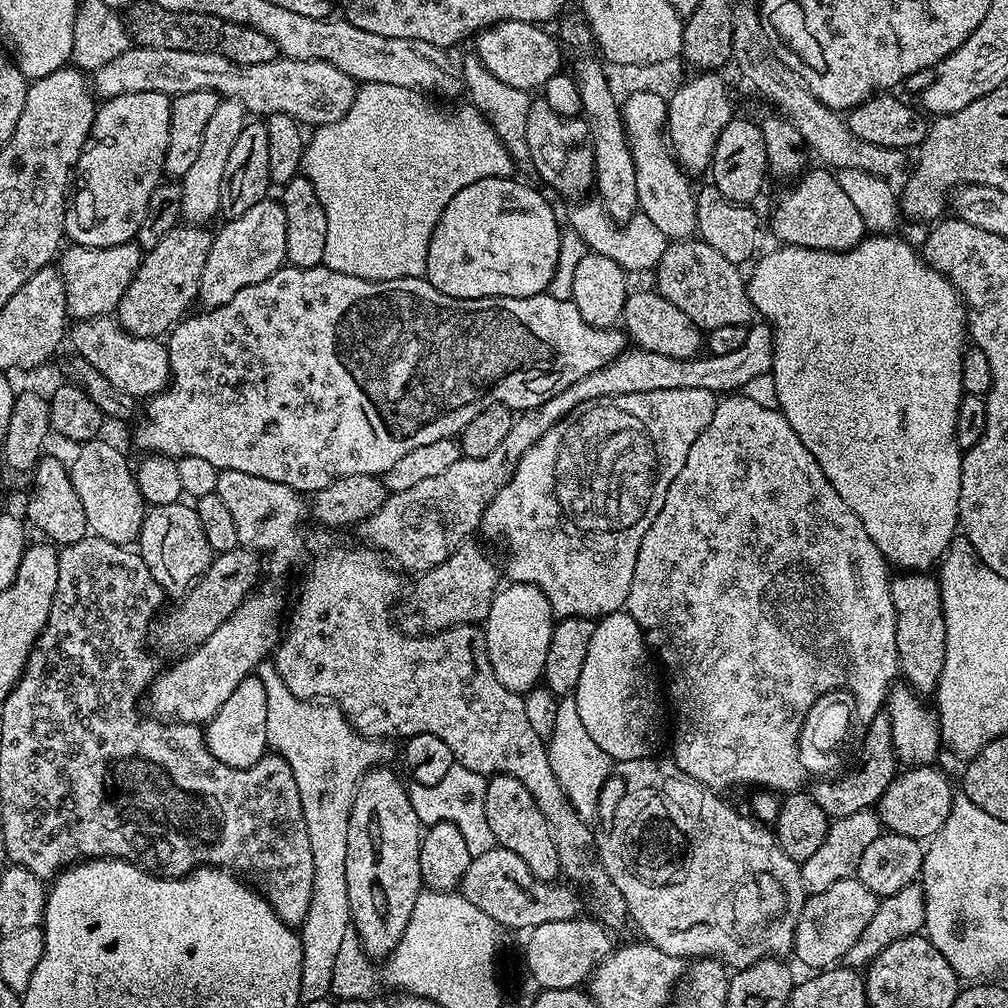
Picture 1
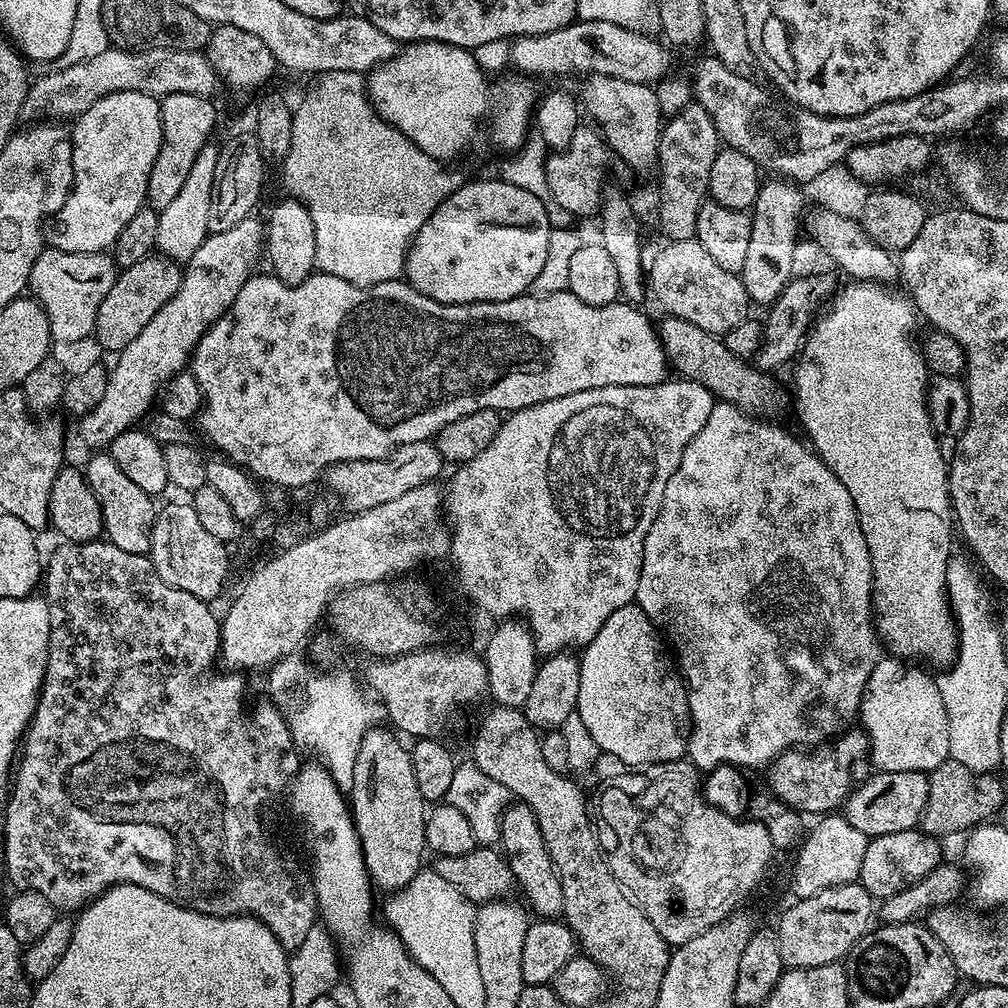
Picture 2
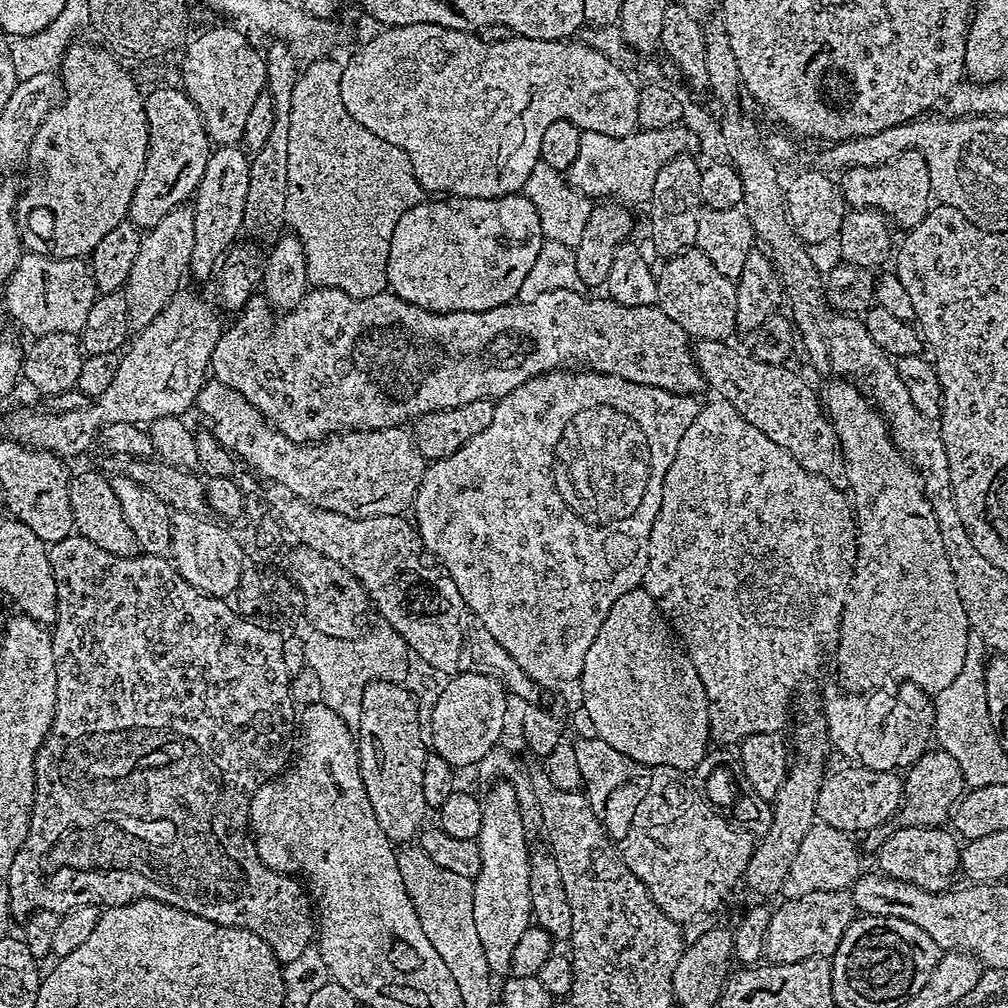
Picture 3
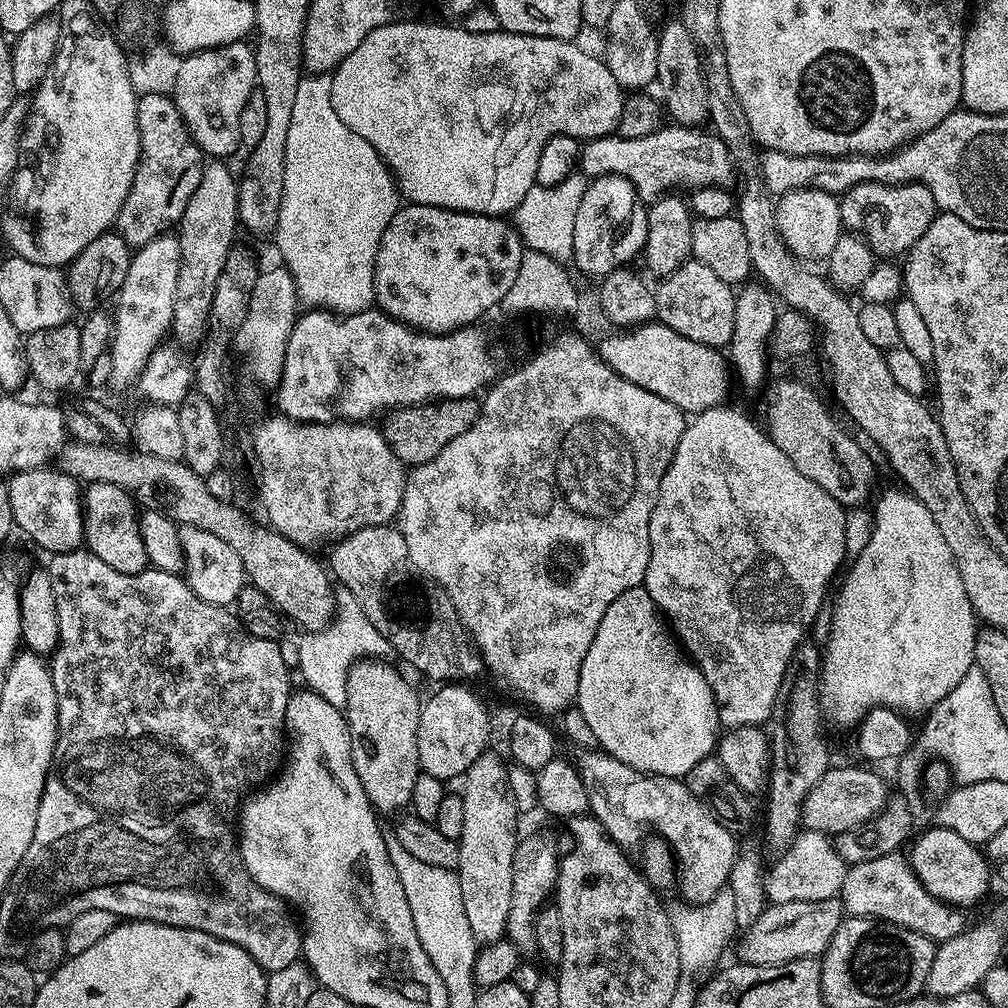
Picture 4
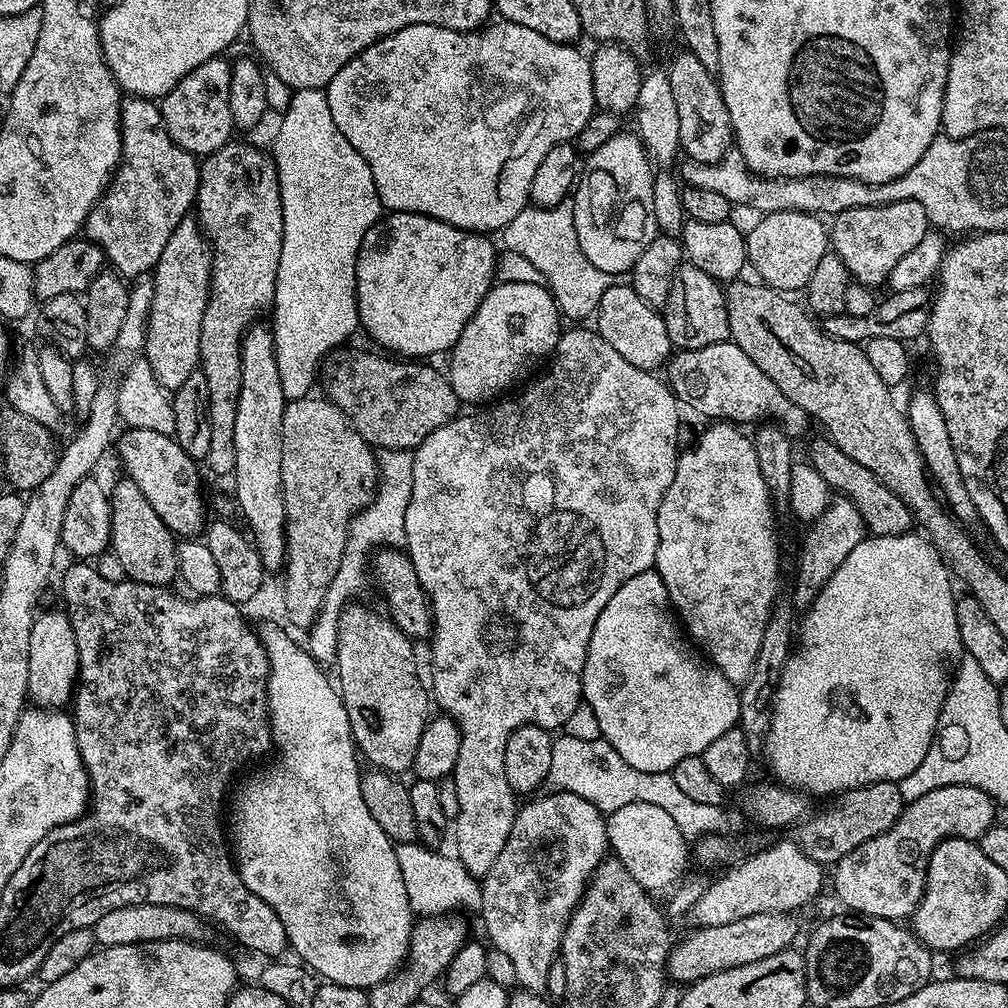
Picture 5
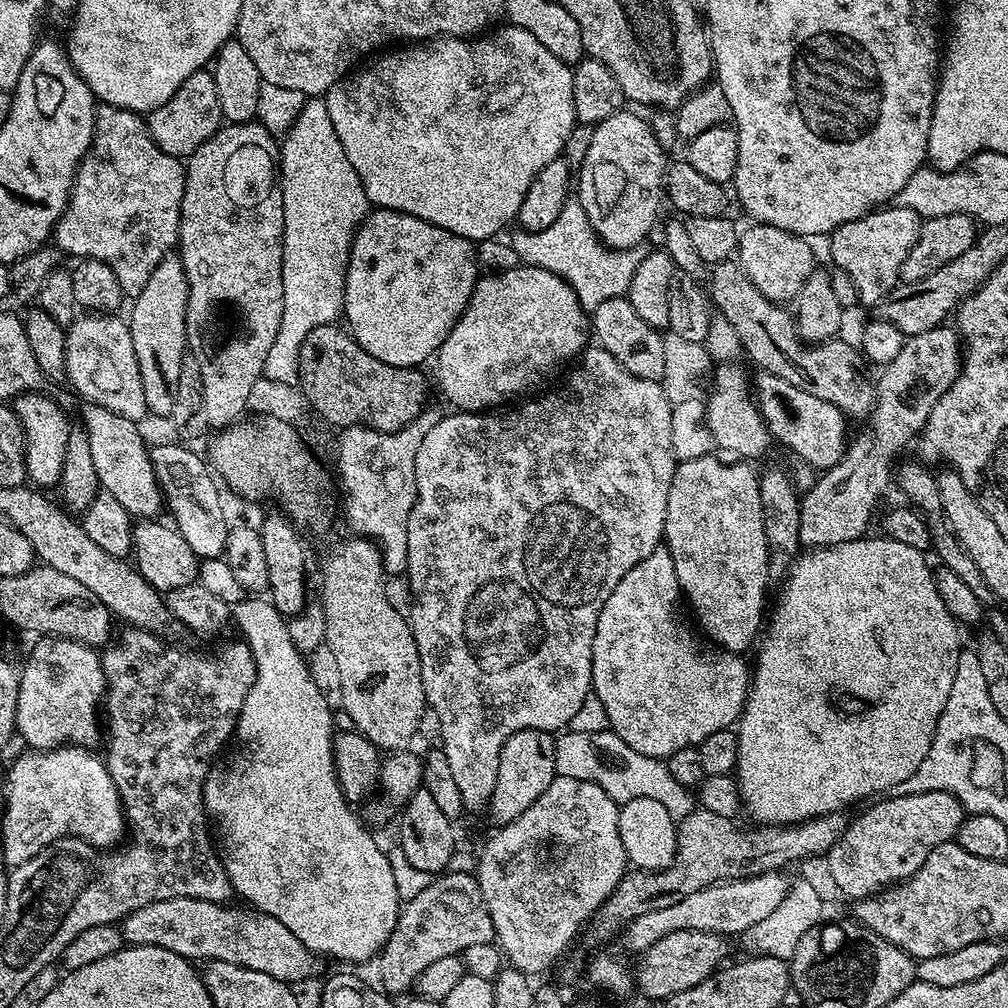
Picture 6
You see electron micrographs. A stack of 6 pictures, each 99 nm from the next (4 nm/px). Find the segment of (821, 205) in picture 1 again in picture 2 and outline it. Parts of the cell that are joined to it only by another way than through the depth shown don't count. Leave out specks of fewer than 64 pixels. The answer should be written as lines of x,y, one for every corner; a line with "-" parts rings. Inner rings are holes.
816,206
806,216
806,232
808,236
841,268
842,271
856,282
896,282
900,280
900,265
889,249
878,246
866,234
859,219
842,217
834,210

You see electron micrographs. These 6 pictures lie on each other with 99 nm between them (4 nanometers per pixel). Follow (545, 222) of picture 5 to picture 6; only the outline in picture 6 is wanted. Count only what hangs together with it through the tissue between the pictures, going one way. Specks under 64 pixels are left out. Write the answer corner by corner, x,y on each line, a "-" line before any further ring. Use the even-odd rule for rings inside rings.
569,198
566,206
562,206
557,220
551,226
546,226
546,230
516,230
510,237
510,245
518,260
527,267
550,270
561,276
574,290
578,302
585,310
602,306
602,302
610,298
624,296
630,286
630,278
634,278
634,270
638,270
638,262
642,262
645,253
645,249
640,246
607,248
600,243
578,198

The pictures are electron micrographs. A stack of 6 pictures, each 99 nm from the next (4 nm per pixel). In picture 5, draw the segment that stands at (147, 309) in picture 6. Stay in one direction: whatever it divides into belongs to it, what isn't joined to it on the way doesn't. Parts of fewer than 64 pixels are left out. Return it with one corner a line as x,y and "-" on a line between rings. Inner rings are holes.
191,215
184,216
182,222
170,234
170,242
162,249
162,258
158,258
151,273
154,298
148,315
148,329
144,343
143,359
147,360
150,370
154,370
154,378
158,378
165,390
174,390
186,382
191,372
197,371
200,362
200,339
202,338
202,316
206,314
208,291
212,285
212,254
210,245
200,225

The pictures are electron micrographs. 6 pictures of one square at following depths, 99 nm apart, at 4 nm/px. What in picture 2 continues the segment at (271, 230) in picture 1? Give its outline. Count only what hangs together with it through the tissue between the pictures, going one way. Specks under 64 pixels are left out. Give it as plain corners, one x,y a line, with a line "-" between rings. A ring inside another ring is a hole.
250,215
238,222
238,226
230,226
230,230
208,235
202,246
198,246
198,250
194,250
194,254
183,265
180,288
174,294
174,298
170,298
170,302
166,302
166,306
162,306
162,310
154,314
150,322
146,322
146,330
142,330
142,334
138,334
138,338
134,338
134,342
130,342
130,346
126,346
115,357
116,365
111,365
102,402
98,402
98,406
94,406
92,412
79,417
78,420
80,436
92,450
107,449
112,440
118,438
118,434
139,425
149,415
152,408
150,406
155,400
157,403
162,386
167,385
176,373
183,372
189,367
193,348
204,337
208,327
224,316
224,311
234,302
234,298
238,298
238,290
242,290
245,282
257,271
256,263
259,260
261,263
262,253
266,248
265,225
261,221
259,224
256,219
255,215

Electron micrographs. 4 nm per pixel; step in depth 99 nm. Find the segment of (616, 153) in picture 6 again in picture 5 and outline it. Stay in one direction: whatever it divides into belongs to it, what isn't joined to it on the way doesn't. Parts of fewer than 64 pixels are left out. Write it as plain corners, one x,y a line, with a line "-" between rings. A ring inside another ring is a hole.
621,130
608,142
603,142
596,150
586,156
582,164
582,175
574,188
574,230
578,234
578,246
582,246
582,254
590,258
598,270
606,270
614,278
619,272
631,273
634,262
638,262
642,250
650,246
650,242
658,235
654,216
652,185
654,164
648,150
639,136
628,130

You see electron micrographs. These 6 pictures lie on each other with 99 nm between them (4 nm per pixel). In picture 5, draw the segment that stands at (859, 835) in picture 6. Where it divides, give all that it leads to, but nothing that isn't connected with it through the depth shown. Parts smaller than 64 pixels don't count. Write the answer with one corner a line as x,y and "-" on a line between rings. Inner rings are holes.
951,784
930,790
901,807
900,816
888,830
862,842
834,865
836,896
847,911
862,916
877,916
904,922
924,897
926,868
916,864
916,840
924,836
924,828
964,828
976,816
977,829
997,823
998,805
990,794
965,784

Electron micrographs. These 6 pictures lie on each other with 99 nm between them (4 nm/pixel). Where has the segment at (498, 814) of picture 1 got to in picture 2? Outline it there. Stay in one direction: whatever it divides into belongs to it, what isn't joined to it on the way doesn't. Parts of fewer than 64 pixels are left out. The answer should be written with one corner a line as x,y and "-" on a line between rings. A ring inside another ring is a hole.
519,802
509,803
500,819
498,844
510,866
513,881
524,891
524,896
528,899
527,907
533,913
536,911
535,915
540,918
559,917
564,910
562,882
550,858
550,850
546,850
546,838
542,838
538,818
534,818
534,810
530,810
530,806

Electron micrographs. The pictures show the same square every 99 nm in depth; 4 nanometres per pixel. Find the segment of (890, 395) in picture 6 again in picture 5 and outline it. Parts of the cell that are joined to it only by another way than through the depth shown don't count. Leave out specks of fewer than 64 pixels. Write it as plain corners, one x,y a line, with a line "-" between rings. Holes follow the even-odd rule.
841,496
833,497
822,515
813,521
809,528
811,529
808,532
808,540
802,546
796,584
790,601
800,612
807,611
822,586
829,580
830,574
846,560
850,551
866,538
863,518
854,504

